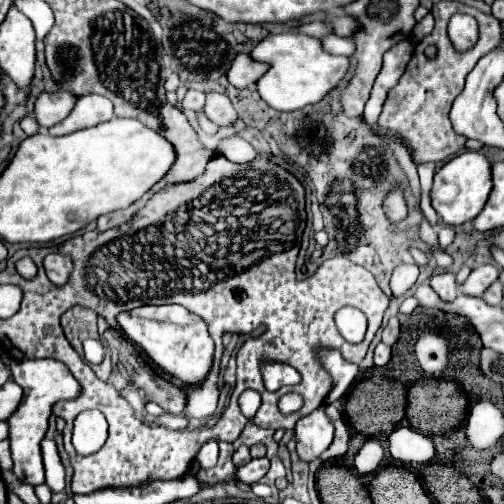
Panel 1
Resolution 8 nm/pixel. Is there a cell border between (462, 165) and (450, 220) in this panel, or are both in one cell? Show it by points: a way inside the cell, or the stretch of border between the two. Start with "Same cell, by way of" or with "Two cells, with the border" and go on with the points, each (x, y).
Same cell, by way of (462, 204)

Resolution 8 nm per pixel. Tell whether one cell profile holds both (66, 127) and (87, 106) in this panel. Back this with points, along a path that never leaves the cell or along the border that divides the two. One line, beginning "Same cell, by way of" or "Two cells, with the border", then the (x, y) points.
Same cell, by way of (78, 118)

